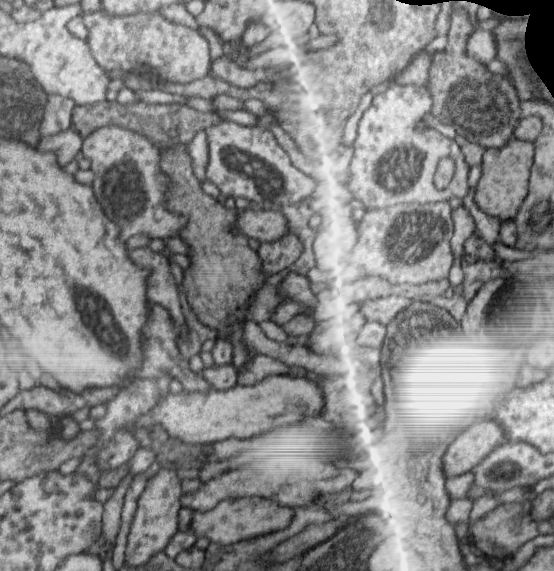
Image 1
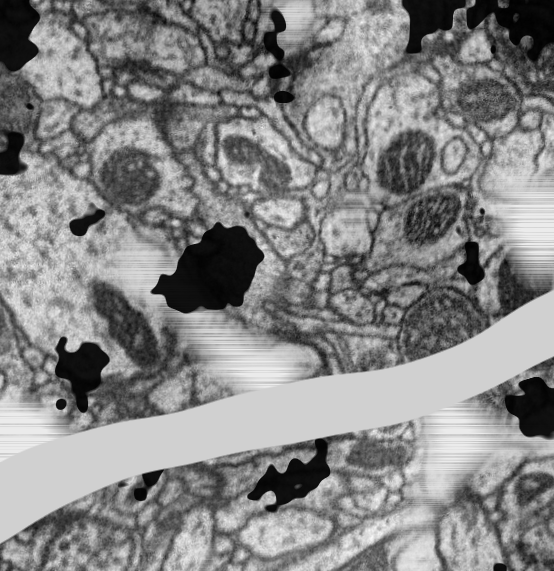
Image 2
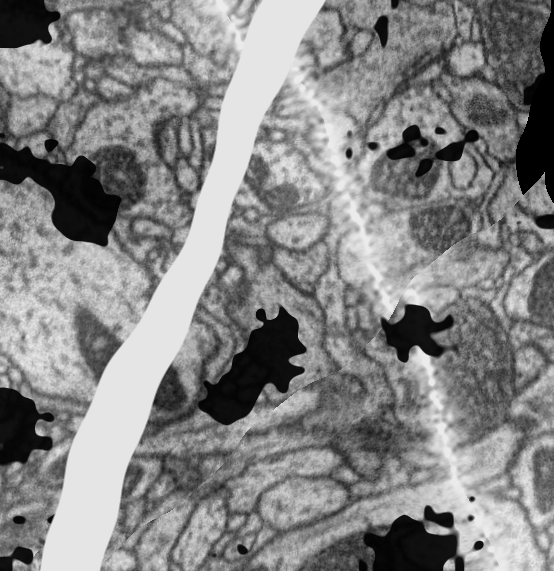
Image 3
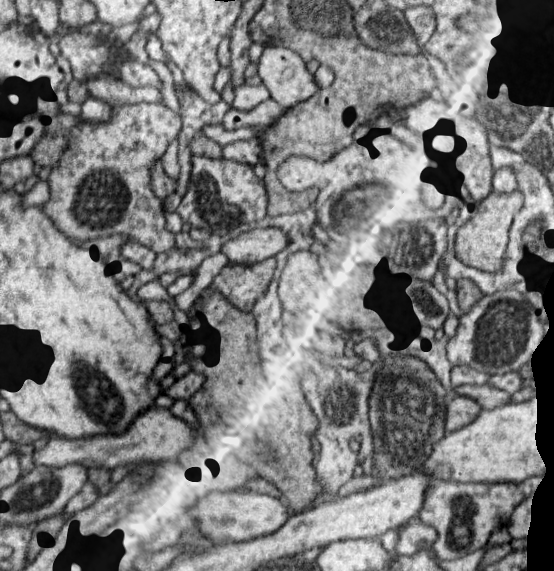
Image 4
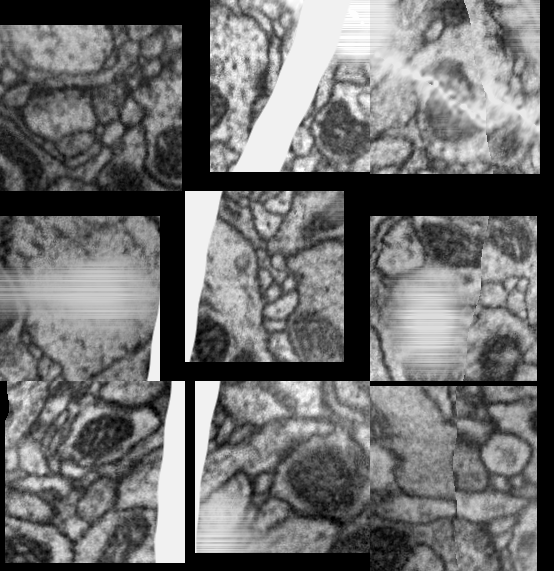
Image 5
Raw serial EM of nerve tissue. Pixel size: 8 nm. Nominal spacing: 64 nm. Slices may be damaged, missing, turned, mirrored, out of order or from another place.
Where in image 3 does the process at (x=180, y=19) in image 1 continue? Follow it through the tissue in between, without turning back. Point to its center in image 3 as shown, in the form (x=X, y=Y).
(x=170, y=31)

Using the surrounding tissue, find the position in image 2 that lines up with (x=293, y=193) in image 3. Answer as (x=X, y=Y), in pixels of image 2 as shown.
(x=283, y=176)

